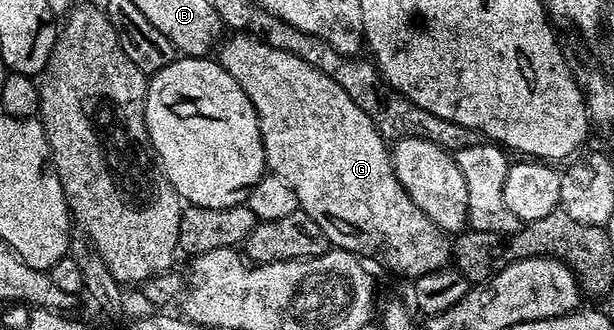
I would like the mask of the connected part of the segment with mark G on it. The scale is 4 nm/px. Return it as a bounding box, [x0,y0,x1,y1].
[218,32,452,280]

